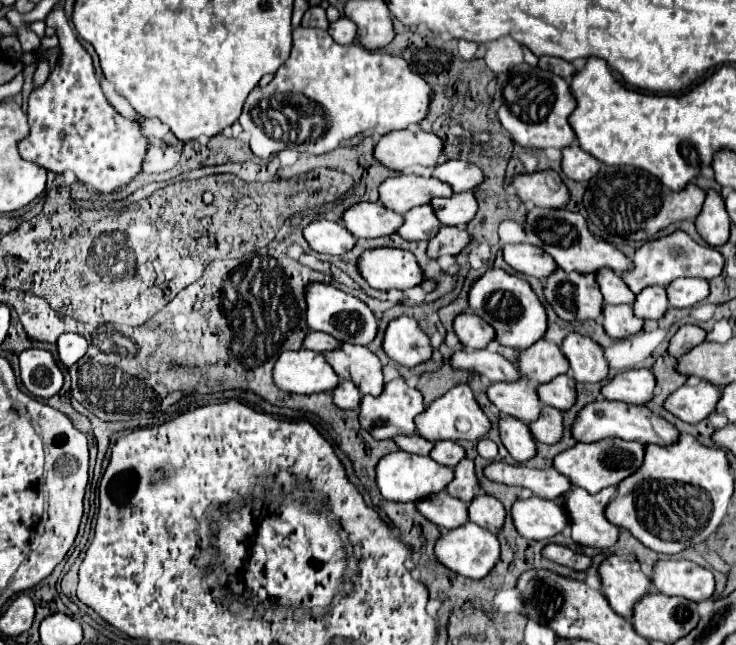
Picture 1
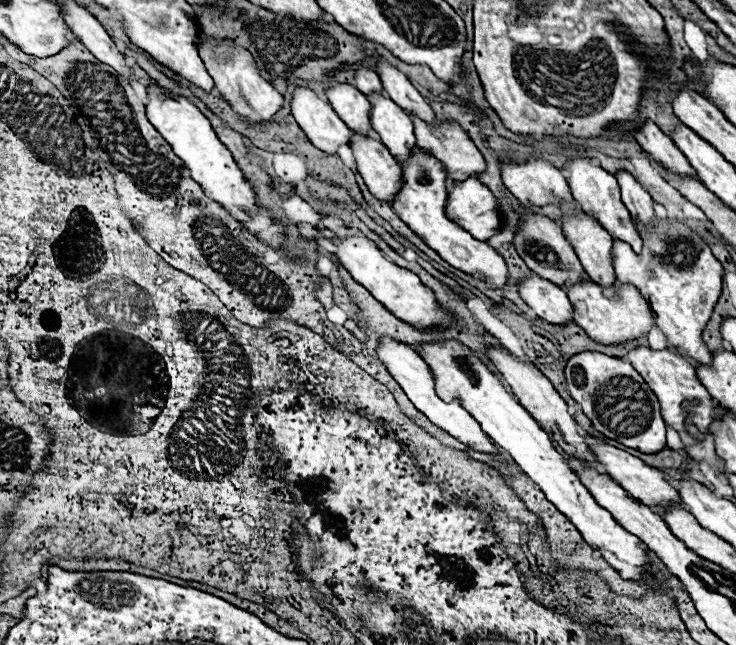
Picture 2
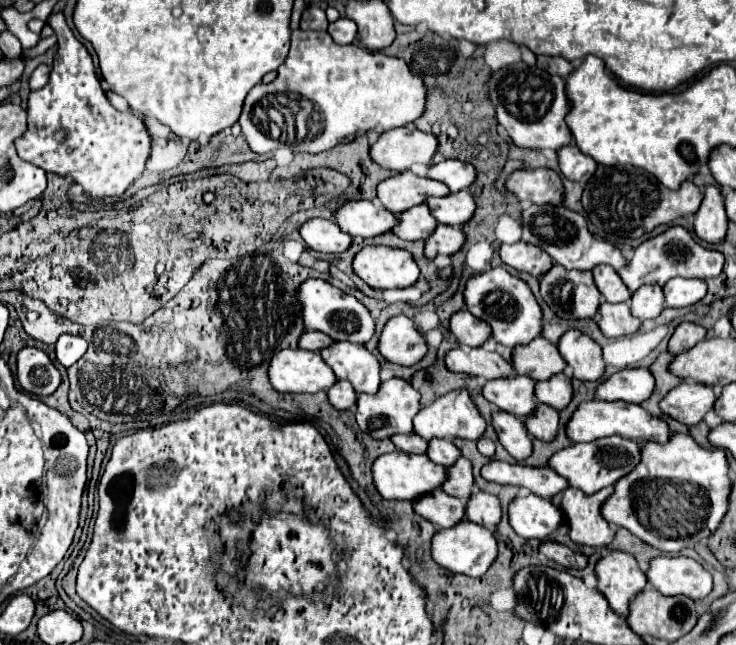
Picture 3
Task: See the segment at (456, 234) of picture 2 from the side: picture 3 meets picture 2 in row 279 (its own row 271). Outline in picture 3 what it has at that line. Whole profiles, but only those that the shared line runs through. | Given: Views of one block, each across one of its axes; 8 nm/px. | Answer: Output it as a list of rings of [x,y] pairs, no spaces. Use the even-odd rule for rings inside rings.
[[[490,268],[482,274],[470,276],[464,288],[464,302],[466,308],[484,320],[492,328],[492,338],[508,348],[514,348],[516,344],[524,344],[536,336],[540,336],[542,330],[542,310],[530,292],[528,284],[520,278],[512,276],[504,268]]]

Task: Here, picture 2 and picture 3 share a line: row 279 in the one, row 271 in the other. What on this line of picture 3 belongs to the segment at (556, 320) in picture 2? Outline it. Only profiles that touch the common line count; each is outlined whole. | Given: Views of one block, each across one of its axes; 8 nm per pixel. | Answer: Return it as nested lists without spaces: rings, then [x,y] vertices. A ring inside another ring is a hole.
[[[522,240],[516,244],[502,244],[498,252],[504,264],[520,272],[530,272],[532,276],[540,276],[540,272],[546,272],[552,266],[552,258],[544,250]]]

